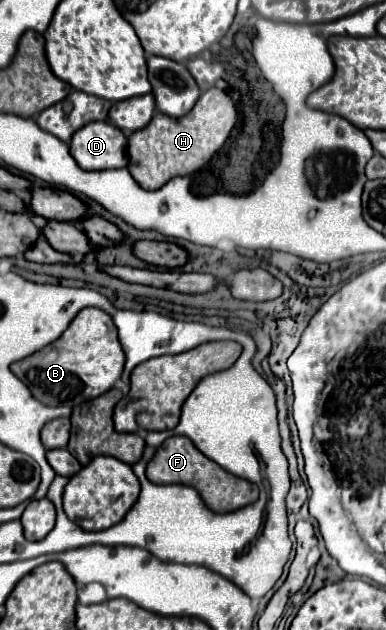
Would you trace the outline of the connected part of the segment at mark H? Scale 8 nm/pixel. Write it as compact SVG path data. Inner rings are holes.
M220 88L202 92L196 106L182 118L172 118L156 112L150 124L128 136L128 170L144 190L156 190L170 178L188 176L200 170L224 146L232 128L238 122L234 100Z

